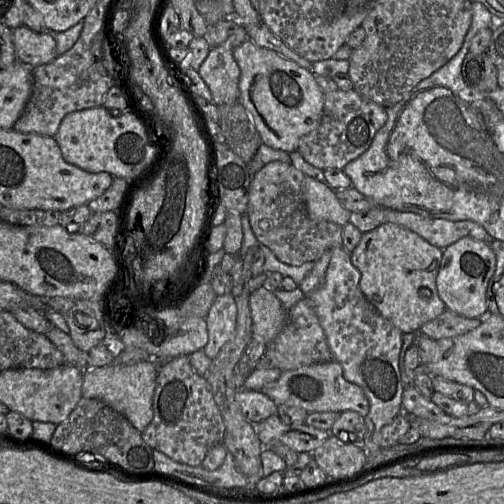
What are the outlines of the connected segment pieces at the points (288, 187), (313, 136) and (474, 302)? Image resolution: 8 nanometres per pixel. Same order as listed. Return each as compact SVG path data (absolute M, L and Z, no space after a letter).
M272 161L252 178L247 215L259 244L268 247L275 257L291 266L317 261L326 251L342 245L342 227L312 218L303 200L304 174L290 163Z
M337 89L324 93L324 108L317 129L301 138L297 152L321 170L343 168L370 147L376 133L387 121L386 108L360 96L355 90Z
M461 238L443 249L436 277L437 293L450 310L467 318L484 318L488 313L488 282L496 270L496 255L489 243L471 238Z

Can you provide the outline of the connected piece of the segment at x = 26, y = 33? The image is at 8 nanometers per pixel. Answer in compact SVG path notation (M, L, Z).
M25 25L12 30L12 38L19 63L34 68L50 63L57 55L57 44L48 32L35 32Z

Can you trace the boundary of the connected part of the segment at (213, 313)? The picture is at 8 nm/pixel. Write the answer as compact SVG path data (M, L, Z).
M231 294L217 296L207 317L208 343L205 354L213 360L222 346L227 343L236 330L237 306Z

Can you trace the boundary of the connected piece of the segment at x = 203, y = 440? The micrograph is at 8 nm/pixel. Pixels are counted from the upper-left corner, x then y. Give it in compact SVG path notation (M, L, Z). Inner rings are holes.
M188 356L174 357L160 364L152 408L153 419L142 432L142 438L153 450L177 462L200 466L209 450L223 441L225 425L210 385L193 370Z

